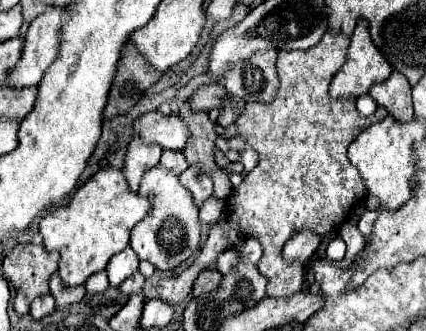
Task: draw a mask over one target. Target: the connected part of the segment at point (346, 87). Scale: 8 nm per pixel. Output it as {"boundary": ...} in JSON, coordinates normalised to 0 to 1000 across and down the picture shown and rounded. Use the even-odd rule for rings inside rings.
{"boundary":[[[840,60],[836,91],[822,115],[822,145],[808,199],[789,218],[775,254],[775,296],[789,302],[798,290],[850,290],[864,284],[878,248],[897,248],[915,230],[920,205],[887,157],[887,145],[869,121],[864,66]]]}

